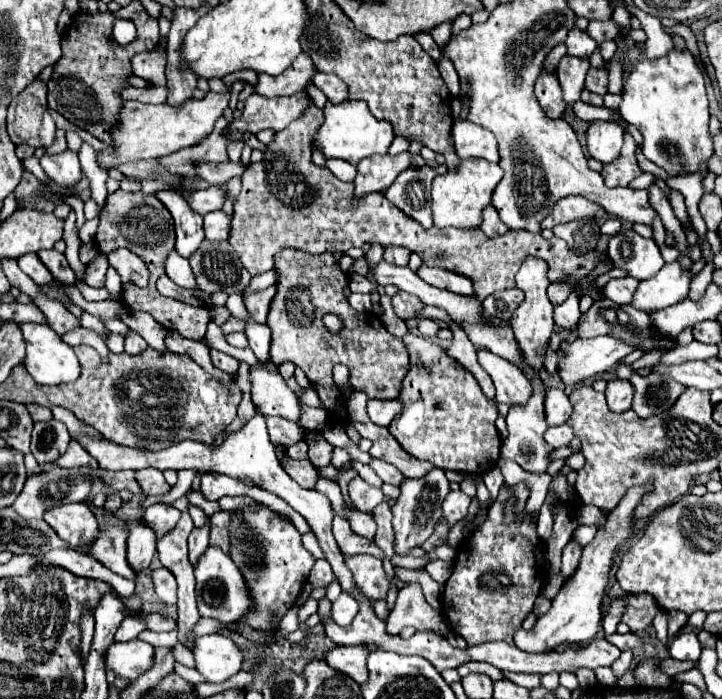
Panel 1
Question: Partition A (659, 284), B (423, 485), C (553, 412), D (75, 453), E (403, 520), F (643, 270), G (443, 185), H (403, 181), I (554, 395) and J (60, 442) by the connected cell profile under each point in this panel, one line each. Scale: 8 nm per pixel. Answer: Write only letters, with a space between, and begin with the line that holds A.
A
B E
C I
D
F
G
H
J

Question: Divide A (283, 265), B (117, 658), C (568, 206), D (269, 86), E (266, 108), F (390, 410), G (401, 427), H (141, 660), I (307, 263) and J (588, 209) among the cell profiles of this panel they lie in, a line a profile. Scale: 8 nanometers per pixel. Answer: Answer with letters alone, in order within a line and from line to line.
A I
B H
C J
D
E
F
G

